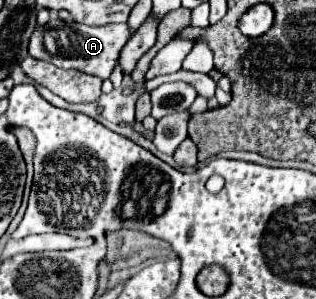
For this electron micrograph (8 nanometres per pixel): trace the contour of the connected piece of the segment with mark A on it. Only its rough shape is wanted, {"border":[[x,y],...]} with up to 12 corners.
{"border":[[51,20],[29,54],[109,78],[129,24]]}

